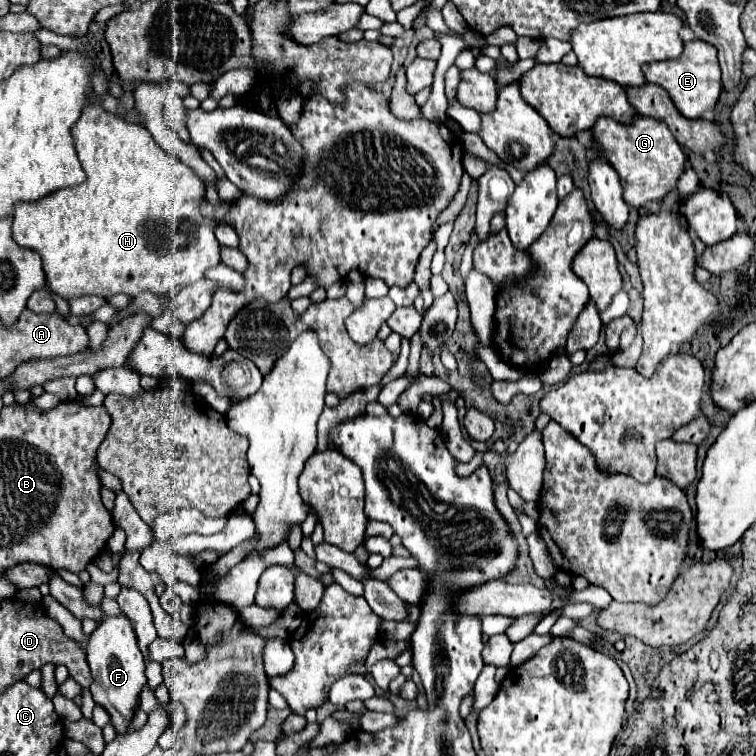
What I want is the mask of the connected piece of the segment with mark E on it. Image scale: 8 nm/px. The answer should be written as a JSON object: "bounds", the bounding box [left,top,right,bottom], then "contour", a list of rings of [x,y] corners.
{"bounds":[644,40,722,120],"contour":[[[702,40],[686,42],[682,54],[676,60],[652,62],[652,64],[648,64],[648,68],[644,66],[644,76],[646,76],[646,82],[658,84],[660,88],[664,88],[668,92],[668,96],[672,98],[674,106],[678,108],[678,112],[682,112],[682,116],[686,116],[688,120],[696,120],[706,110],[712,110],[716,106],[720,90],[722,90],[716,48]]]}

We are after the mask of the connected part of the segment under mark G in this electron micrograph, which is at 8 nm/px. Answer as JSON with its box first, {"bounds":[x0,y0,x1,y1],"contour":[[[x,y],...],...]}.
{"bounds":[592,116,686,208],"contour":[[[638,116],[630,126],[610,118],[598,118],[592,126],[592,140],[598,144],[598,152],[602,152],[610,166],[618,172],[622,182],[622,196],[632,208],[644,208],[648,202],[660,202],[670,190],[674,190],[676,180],[684,172],[686,158],[680,144],[668,126],[654,118]]]}

